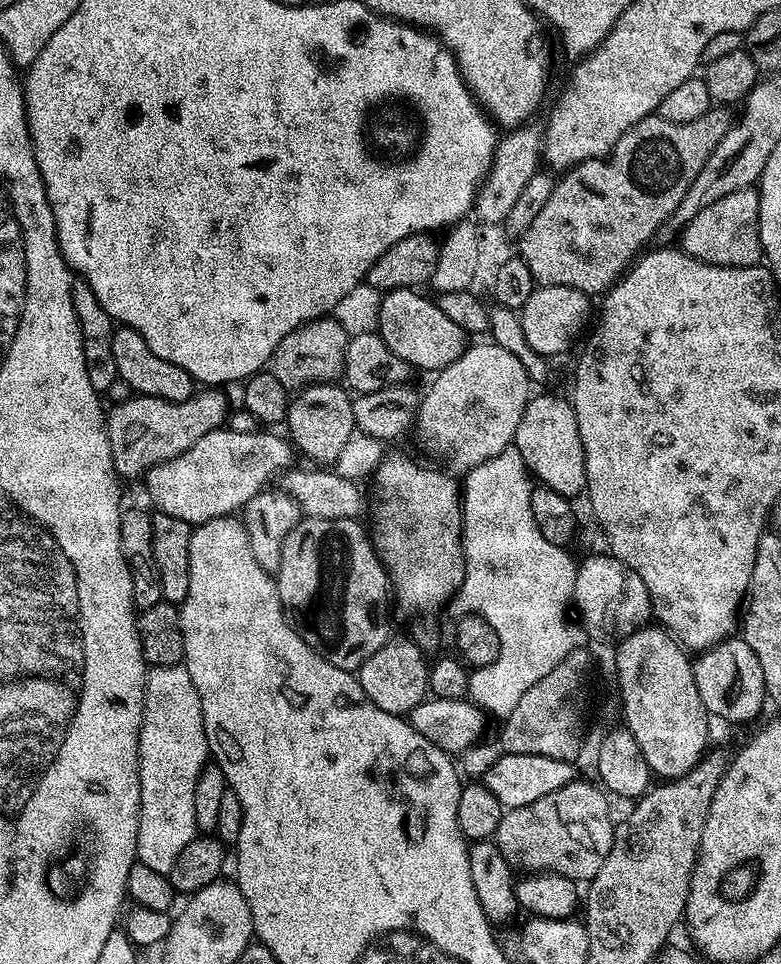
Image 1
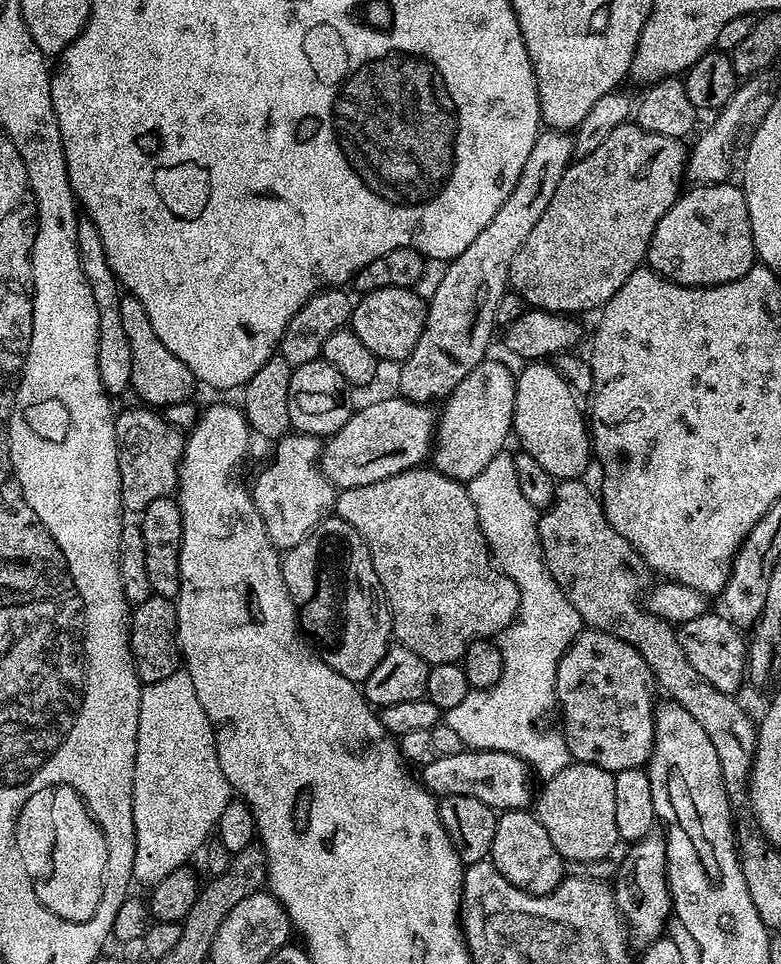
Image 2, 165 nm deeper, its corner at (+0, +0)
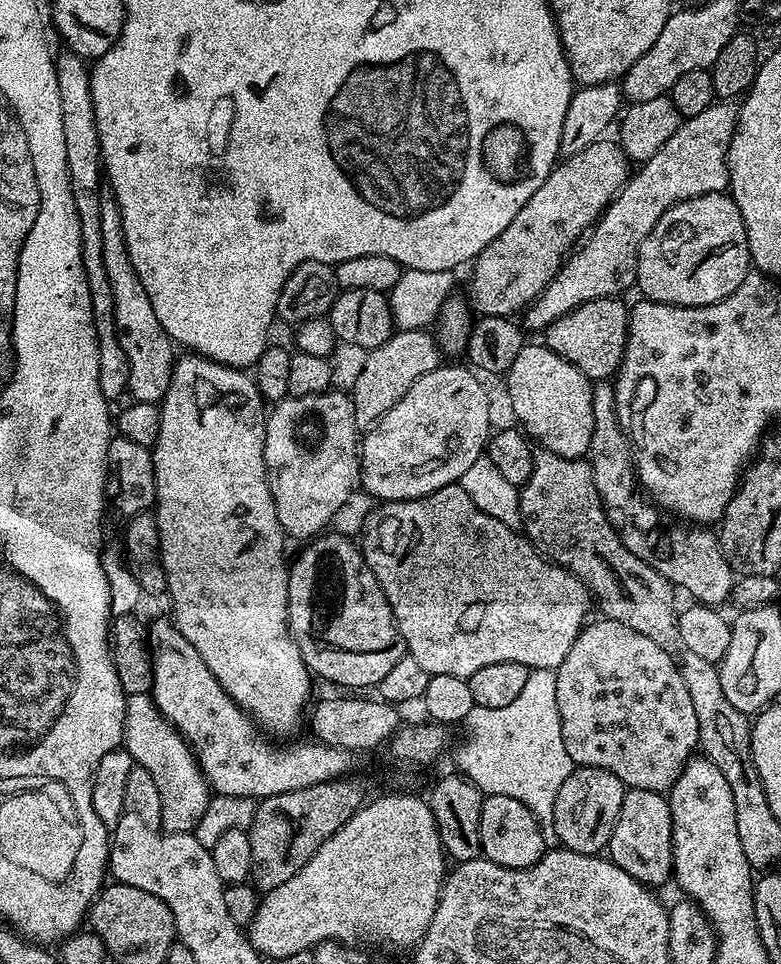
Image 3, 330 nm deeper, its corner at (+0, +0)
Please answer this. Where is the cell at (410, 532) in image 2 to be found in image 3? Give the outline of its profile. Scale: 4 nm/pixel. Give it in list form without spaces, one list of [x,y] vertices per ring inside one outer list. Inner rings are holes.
[[[459,483],[446,486],[429,496],[423,496],[417,500],[389,500],[379,505],[380,509],[368,520],[364,528],[364,544],[362,551],[364,560],[376,573],[378,582],[386,594],[386,598],[392,607],[392,616],[396,620],[398,630],[404,639],[404,647],[407,655],[422,666],[429,676],[438,674],[454,674],[455,676],[470,677],[474,670],[482,670],[482,666],[491,666],[494,662],[522,662],[529,670],[533,668],[560,667],[562,658],[570,654],[570,646],[578,638],[578,634],[584,628],[588,616],[588,600],[590,604],[590,593],[588,587],[579,578],[569,572],[560,564],[554,564],[527,536],[521,534],[517,529],[508,528],[498,518],[490,518],[470,502],[470,494],[462,490]]]

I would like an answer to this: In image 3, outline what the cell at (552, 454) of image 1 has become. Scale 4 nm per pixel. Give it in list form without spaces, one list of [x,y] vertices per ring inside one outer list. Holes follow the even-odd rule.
[[[525,343],[524,349],[514,358],[514,366],[506,374],[508,380],[508,400],[512,403],[512,412],[529,441],[535,442],[546,452],[553,452],[562,458],[578,460],[588,455],[590,438],[598,431],[598,422],[594,418],[592,405],[592,384],[566,358],[554,354],[543,343]]]

